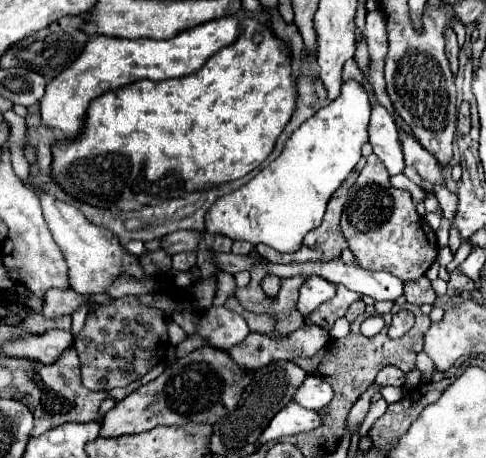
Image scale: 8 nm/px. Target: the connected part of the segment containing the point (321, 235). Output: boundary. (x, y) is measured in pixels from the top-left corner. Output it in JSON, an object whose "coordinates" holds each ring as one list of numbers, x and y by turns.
{"coordinates":[[351,171,351,175,343,181,343,185,335,191,335,195,331,197,327,205,323,223,303,239,303,245,297,253,277,253,265,247,265,257,271,263,307,263,307,261,325,263,325,261,341,257,343,249,347,249,347,239,341,233,339,219,341,219,343,205,347,201,347,193,353,187,357,175,359,171]]}

